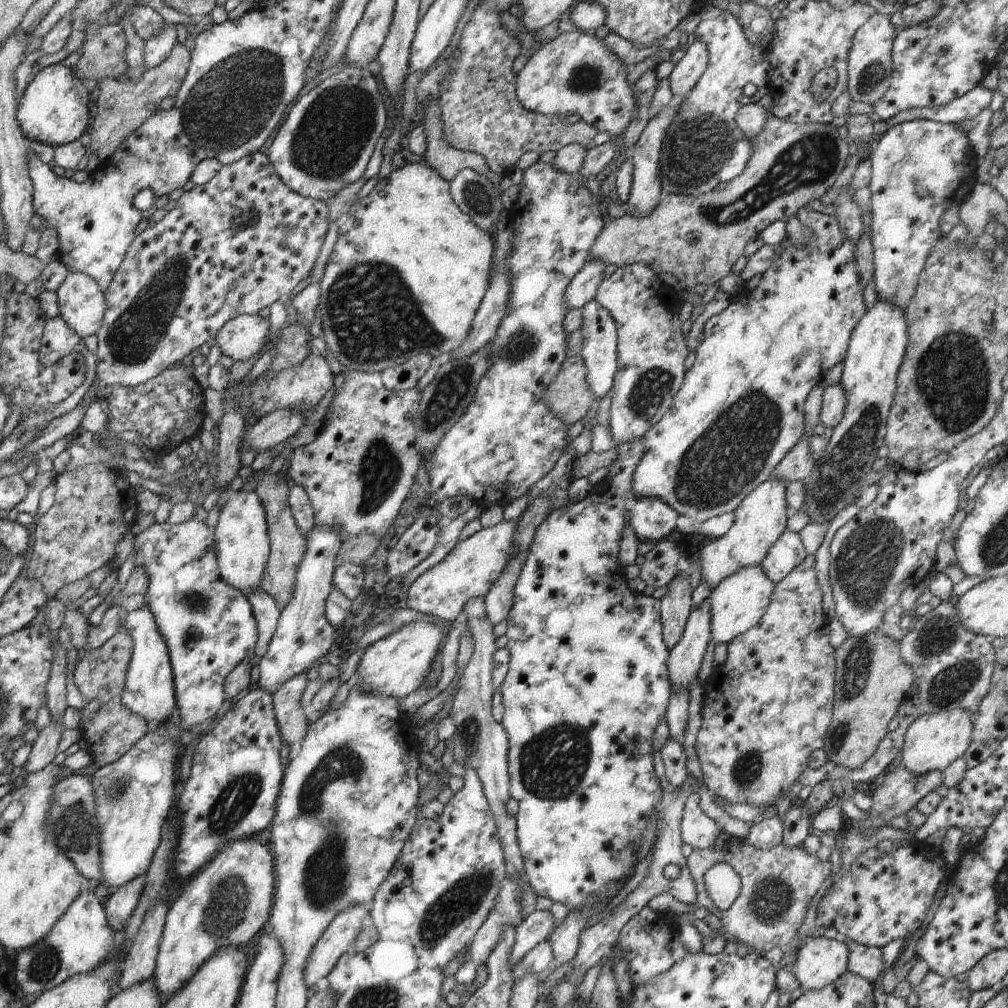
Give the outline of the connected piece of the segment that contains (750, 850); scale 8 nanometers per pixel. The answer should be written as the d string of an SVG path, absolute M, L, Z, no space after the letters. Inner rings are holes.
M730 837L724 844L722 850L716 851L714 846L698 850L694 849L687 858L687 865L693 876L697 890L697 907L704 906L707 912L717 916L722 923L722 928L735 938L739 944L747 944L750 950L756 950L762 954L772 950L774 947L786 948L795 938L798 929L804 922L806 911L814 902L814 896L820 892L824 880L830 874L830 862L820 862L816 855L806 852L803 845L799 847L787 847L780 843L770 850L760 850L752 846L746 840L738 837ZM726 863L732 866L741 878L741 889L738 898L726 910L719 909L708 896L705 889L704 875L715 864Z

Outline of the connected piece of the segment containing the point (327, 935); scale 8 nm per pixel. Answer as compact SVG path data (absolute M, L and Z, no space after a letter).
M352 905L332 919L306 961L303 973L307 988L326 977L336 966L338 959L347 952L350 943L361 931L364 918L369 914L368 910L369 905Z

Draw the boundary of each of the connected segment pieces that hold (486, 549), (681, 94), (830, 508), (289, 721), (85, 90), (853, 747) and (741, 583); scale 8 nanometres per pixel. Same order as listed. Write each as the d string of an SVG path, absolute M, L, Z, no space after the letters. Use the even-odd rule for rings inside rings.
M502 520L494 527L482 528L474 536L458 541L447 556L411 583L407 590L407 608L454 621L469 599L485 597L499 579L506 562L517 553L517 547L513 546L516 523L517 520Z
M700 41L693 43L669 75L670 88L674 97L683 99L704 74L709 61L707 46Z
M878 300L865 312L857 327L852 331L844 369L839 385L846 395L846 406L842 420L833 428L822 456L815 461L810 476L803 480L805 488L805 504L803 511L810 517L810 523L830 523L831 520L847 506L858 500L867 487L866 478L874 466L876 453L885 444L887 418L894 402L897 385L897 374L902 364L906 345L908 344L907 320L905 312L892 303Z
M298 673L272 694L275 719L282 740L293 751L301 746L310 723L305 718L306 711L300 706L300 697L308 682L306 674Z
M60 63L44 67L26 87L17 108L17 121L23 135L31 141L51 147L62 146L78 140L89 130L90 85L82 80L72 67Z
M880 630L861 637L848 636L835 650L835 664L833 719L823 749L835 765L860 768L889 733L888 723L896 716L902 700L906 700L915 676L900 656L899 642Z
M761 565L741 567L728 578L722 579L722 582L719 582L719 585L711 592L711 619L709 622L711 640L714 640L716 645L728 644L737 636L756 626L770 604L774 587L775 582L768 578L768 575L761 569Z

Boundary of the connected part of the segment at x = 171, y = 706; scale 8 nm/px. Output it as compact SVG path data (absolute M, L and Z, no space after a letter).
M147 608L127 613L123 628L132 637L133 651L126 673L122 702L133 713L146 719L150 730L164 725L176 710L176 697L173 683L173 672L169 657L169 650L164 637L158 632L154 615Z

